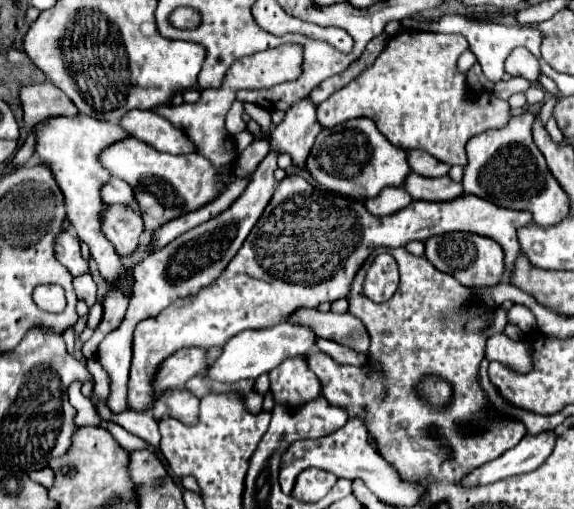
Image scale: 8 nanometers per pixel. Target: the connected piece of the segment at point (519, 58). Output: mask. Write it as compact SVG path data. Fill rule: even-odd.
M513 49L505 59L505 71L513 77L521 75L535 83L539 77L539 61L527 49Z

